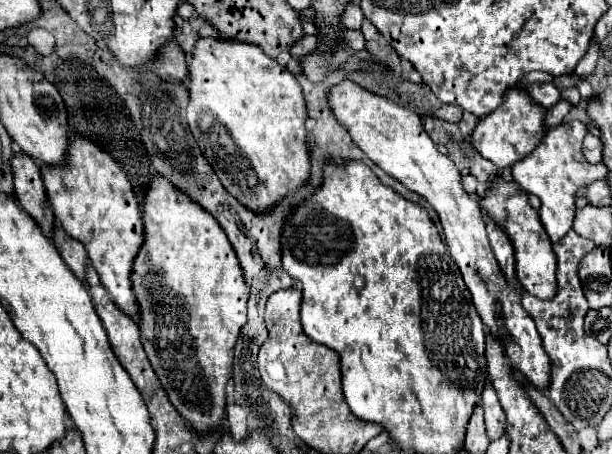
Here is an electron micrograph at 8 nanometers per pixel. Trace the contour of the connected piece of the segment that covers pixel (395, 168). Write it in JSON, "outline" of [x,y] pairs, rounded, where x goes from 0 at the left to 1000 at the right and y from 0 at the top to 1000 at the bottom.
{"outline":[[[572,174],[559,178],[556,187],[546,187],[536,200],[533,222],[536,222],[536,236],[546,249],[549,267],[559,280],[569,284],[575,311],[601,341],[601,350],[608,350],[624,377],[631,377],[634,385],[641,385],[644,394],[650,394],[670,421],[690,430],[709,456],[709,465],[719,478],[719,491],[722,491],[722,504],[725,504],[725,522],[729,522],[735,562],[745,575],[745,584],[752,588],[752,601],[758,610],[758,623],[761,623],[765,641],[771,645],[771,667],[775,667],[784,703],[791,707],[791,716],[807,738],[814,738],[820,747],[833,800],[859,835],[866,835],[866,844],[873,844],[873,852],[892,857],[895,852],[895,830],[899,830],[899,791],[895,791],[892,773],[886,769],[886,747],[882,747],[882,738],[876,729],[876,716],[873,716],[869,698],[853,681],[853,672],[850,672],[850,645],[827,623],[827,615],[824,615],[814,579],[807,575],[807,557],[804,557],[797,522],[794,522],[794,504],[791,504],[794,491],[788,482],[788,465],[784,465],[781,443],[778,438],[771,443],[768,430],[755,416],[755,407],[752,407],[752,377],[745,372],[745,363],[739,359],[739,350],[732,350],[729,341],[722,341],[716,333],[716,324],[706,315],[706,306],[699,302],[699,293],[690,280],[690,262],[683,258],[683,249],[676,249],[667,236],[650,231],[647,222],[641,222],[634,214],[614,209],[614,205],[588,192],[585,183],[572,178]]]}

